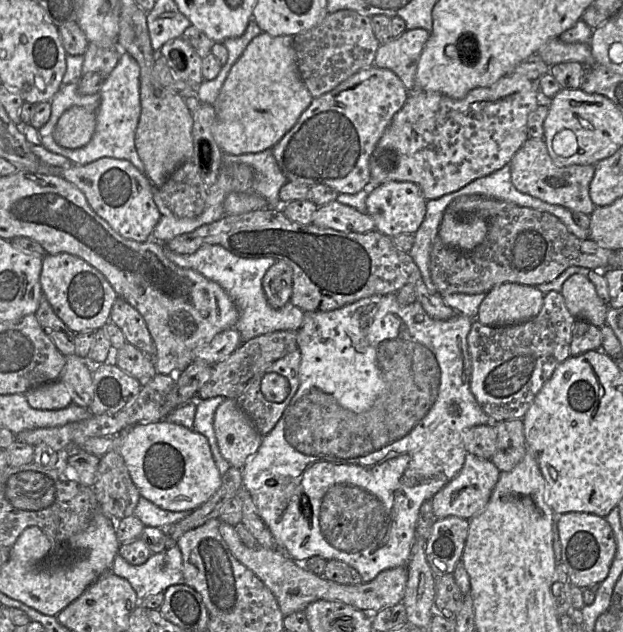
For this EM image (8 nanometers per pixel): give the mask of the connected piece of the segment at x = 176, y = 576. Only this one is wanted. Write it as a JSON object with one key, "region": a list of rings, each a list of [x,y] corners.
{"region":[[[175,542],[160,553],[152,553],[141,565],[130,564],[118,553],[111,572],[128,580],[139,601],[169,586],[184,584],[181,551]]]}

